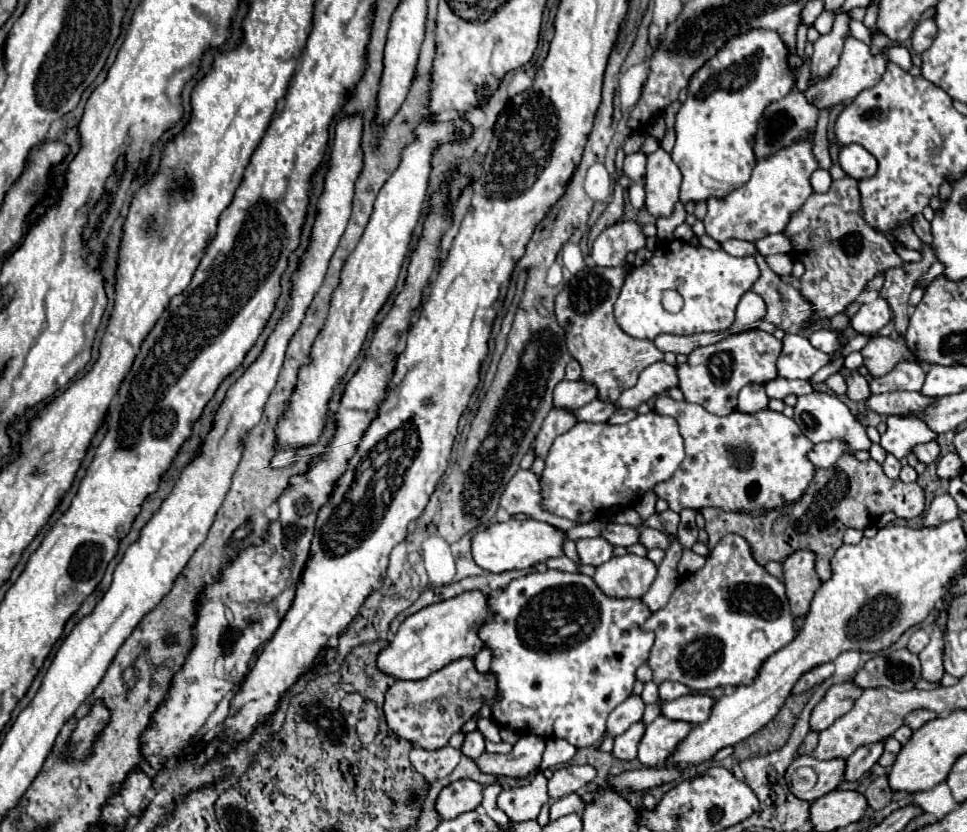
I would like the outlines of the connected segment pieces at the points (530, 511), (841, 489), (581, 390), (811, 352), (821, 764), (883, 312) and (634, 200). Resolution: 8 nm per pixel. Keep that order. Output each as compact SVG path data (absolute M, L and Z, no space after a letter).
M530 469L516 471L516 475L506 485L506 489L500 497L500 507L504 507L510 515L524 513L532 519L548 521L548 523L556 525L560 531L568 531L570 527L576 526L574 521L568 521L562 517L552 517L550 513L544 513L540 509L540 483L538 483L538 477Z
M844 453L832 467L818 469L808 489L798 501L764 511L762 515L740 511L728 513L716 507L700 509L706 519L710 551L716 547L720 537L728 533L742 535L750 543L754 559L760 565L766 565L768 561L782 563L794 551L810 549L816 553L816 571L822 581L828 581L828 577L832 577L830 559L842 545L844 531L848 527L866 529L866 525L872 523L870 517L880 517L886 511L894 511L900 519L918 517L924 511L924 491L918 487L918 483L902 483L900 479L886 477L882 465L874 459L862 463L850 453Z
M560 381L554 389L554 407L566 407L566 409L578 409L586 405L588 401L598 397L598 387L590 385L586 381Z
M786 335L782 341L782 353L776 361L778 375L786 377L786 379L810 379L820 367L824 367L828 363L830 363L830 357L826 353L818 351L816 347L812 347L810 341L802 335Z
M798 757L786 771L786 781L790 785L790 775L794 769L798 767L812 767L818 775L818 783L814 785L814 789L810 789L808 793L796 793L800 799L806 801L816 801L818 797L834 791L842 781L844 781L844 771L846 771L846 759L832 759L832 761L818 761L814 757Z
M878 297L872 303L864 303L850 321L850 325L856 333L864 337L876 337L878 331L890 323L890 319L892 319L890 305L882 297Z
M632 183L632 187L628 189L628 197L634 209L644 209L644 187L640 183Z

